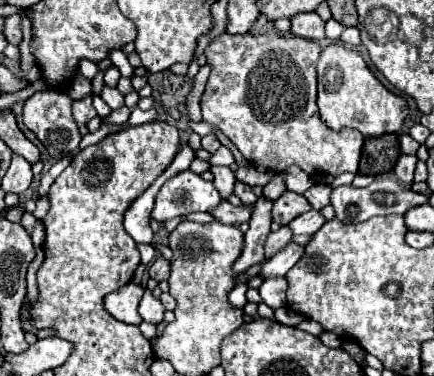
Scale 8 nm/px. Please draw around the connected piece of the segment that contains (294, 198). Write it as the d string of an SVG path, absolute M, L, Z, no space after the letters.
M286 191L280 199L274 201L274 207L272 207L272 219L280 225L288 225L294 217L310 211L310 203L304 199L304 195L300 193L292 193L292 191Z

